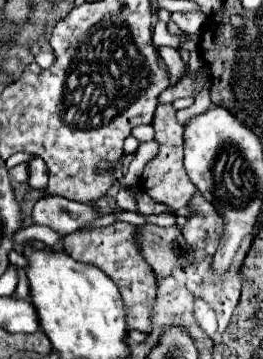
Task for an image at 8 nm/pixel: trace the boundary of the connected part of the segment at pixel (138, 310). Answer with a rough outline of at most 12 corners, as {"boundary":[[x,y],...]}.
{"boundary":[[134,225],[62,237],[72,259],[96,265],[120,289],[130,329],[150,331],[156,277]]}

